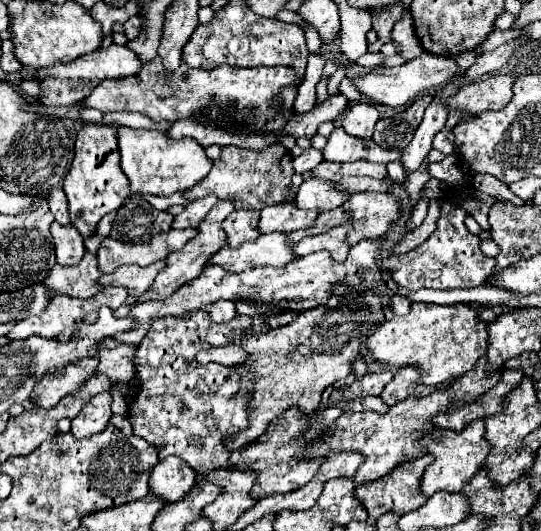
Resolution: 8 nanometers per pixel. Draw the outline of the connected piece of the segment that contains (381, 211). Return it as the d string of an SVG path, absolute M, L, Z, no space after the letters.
M353 193L347 203L343 203L343 209L351 211L351 221L353 221L353 231L347 235L347 243L355 245L361 239L375 239L381 237L383 233L389 231L393 223L401 219L401 203L395 195L391 193Z

